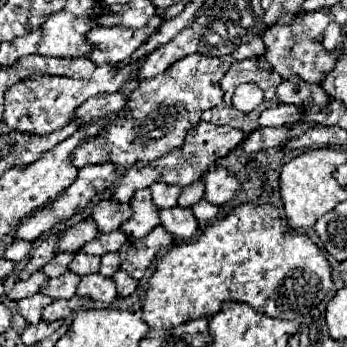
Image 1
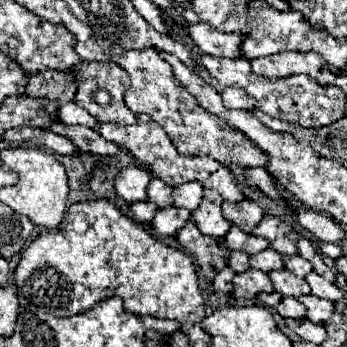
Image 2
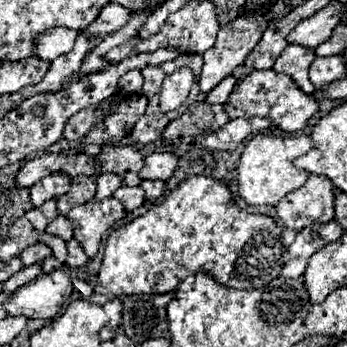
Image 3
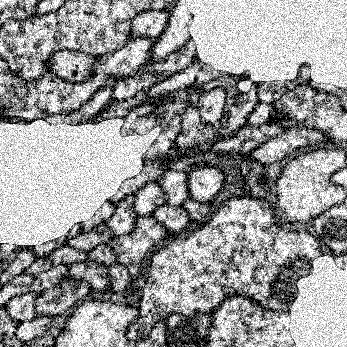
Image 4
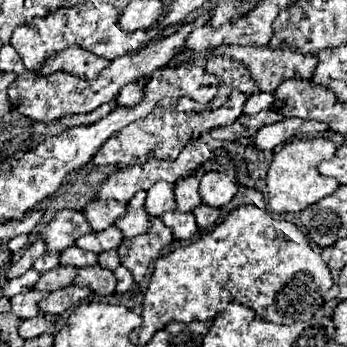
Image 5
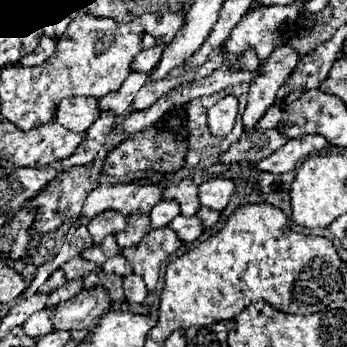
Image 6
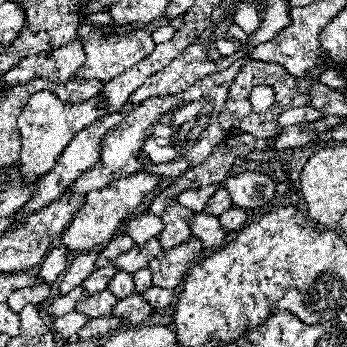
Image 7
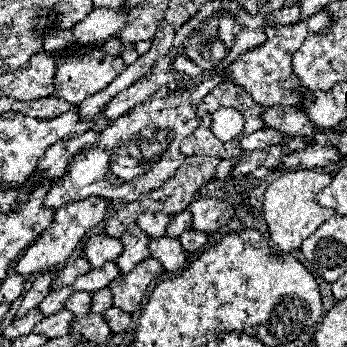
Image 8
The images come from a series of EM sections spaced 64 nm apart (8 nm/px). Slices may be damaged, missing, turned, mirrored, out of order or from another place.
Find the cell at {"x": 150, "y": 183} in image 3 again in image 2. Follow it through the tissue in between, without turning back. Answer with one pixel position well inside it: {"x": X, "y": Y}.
{"x": 144, "y": 211}

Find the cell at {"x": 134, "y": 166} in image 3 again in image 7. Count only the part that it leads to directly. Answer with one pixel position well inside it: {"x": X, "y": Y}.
{"x": 221, "y": 200}

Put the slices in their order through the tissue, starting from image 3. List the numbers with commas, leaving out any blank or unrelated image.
3, 6, 4, 5, 2, 1, 8, 7

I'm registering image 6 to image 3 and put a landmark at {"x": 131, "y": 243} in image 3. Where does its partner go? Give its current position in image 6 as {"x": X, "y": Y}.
{"x": 188, "y": 272}

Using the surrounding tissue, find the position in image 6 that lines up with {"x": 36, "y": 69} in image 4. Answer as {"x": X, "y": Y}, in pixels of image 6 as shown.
{"x": 32, "y": 118}

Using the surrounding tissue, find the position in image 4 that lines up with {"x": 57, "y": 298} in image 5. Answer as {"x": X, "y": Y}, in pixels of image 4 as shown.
{"x": 56, "y": 301}

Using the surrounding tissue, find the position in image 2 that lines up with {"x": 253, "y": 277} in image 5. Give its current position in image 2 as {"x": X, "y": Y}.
{"x": 96, "y": 269}

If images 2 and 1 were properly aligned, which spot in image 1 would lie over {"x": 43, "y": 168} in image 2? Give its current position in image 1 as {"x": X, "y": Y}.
{"x": 303, "y": 168}

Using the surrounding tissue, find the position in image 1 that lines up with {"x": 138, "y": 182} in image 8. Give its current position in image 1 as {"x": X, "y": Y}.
{"x": 157, "y": 151}

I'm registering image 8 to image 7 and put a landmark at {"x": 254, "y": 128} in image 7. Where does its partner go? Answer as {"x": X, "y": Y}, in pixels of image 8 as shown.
{"x": 219, "y": 153}

